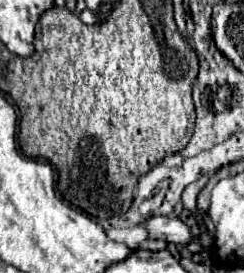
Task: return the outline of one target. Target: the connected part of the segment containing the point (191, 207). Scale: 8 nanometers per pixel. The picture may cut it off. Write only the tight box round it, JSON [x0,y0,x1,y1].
[181,175,209,222]

